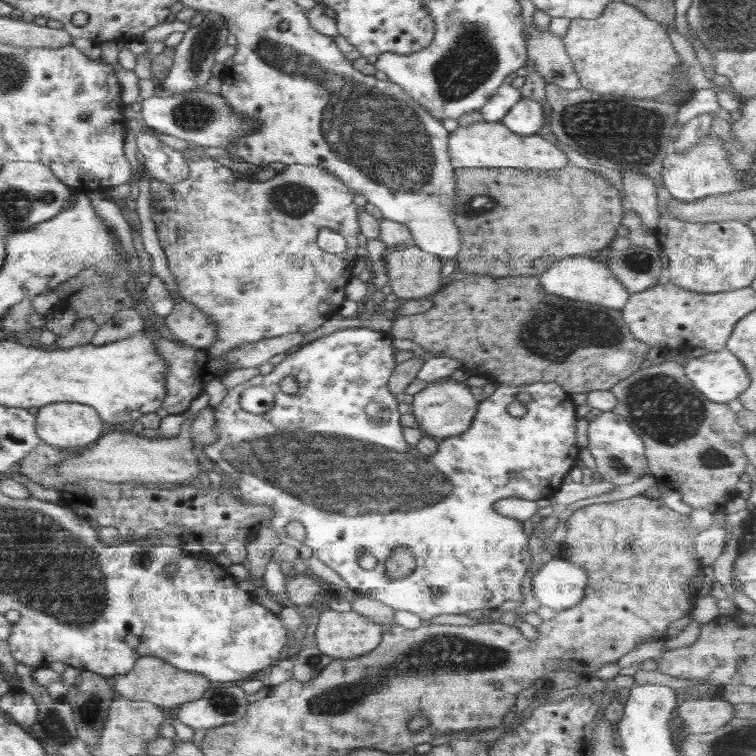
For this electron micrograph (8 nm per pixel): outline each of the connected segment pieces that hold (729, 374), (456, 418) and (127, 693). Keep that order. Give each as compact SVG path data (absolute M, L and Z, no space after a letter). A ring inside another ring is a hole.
M726 348L692 358L683 367L692 387L720 404L736 400L752 383L744 363Z
M434 381L428 383L418 394L412 395L412 414L418 421L418 429L423 431L424 435L445 439L468 430L478 411L478 404L468 384Z
M156 657L139 658L134 663L132 670L123 675L115 675L111 679L111 683L120 697L126 697L133 701L148 701L169 713L178 710L181 705L187 704L186 702L194 702L202 698L204 692L211 685L211 681L202 674L184 672L184 670L164 662L162 658Z

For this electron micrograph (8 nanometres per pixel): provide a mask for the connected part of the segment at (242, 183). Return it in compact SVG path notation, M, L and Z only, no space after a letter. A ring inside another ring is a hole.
M193 158L187 160L189 164L189 176L174 184L164 184L156 180L150 180L150 211L151 218L155 223L160 245L166 255L168 268L174 274L179 294L186 301L202 309L206 315L210 315L216 323L216 342L210 346L209 354L211 358L222 358L228 350L238 348L242 344L254 344L260 340L278 337L283 334L293 332L312 332L320 328L326 320L337 314L342 303L333 304L329 300L336 290L345 290L346 285L352 276L355 275L361 261L356 255L359 249L357 236L361 233L358 223L358 208L354 203L355 192L350 190L346 184L342 183L334 174L320 166L310 166L302 164L288 165L287 168L274 178L259 181L250 176L234 174L230 168L226 168L213 158ZM322 228L334 230L344 236L347 249L339 255L328 254L318 247L317 235Z

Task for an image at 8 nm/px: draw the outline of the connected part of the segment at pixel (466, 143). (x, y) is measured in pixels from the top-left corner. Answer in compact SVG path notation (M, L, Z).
M478 122L468 128L456 128L447 138L450 165L456 169L518 168L547 174L568 166L569 161L556 145L544 140L539 134L522 136L512 133L501 122Z

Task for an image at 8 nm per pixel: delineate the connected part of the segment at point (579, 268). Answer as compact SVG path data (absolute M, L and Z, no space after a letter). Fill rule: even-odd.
M564 257L550 266L546 272L535 275L546 293L558 296L566 296L577 301L586 301L591 304L602 305L606 308L621 309L626 300L630 298L628 289L618 281L612 271L601 258L586 257Z

